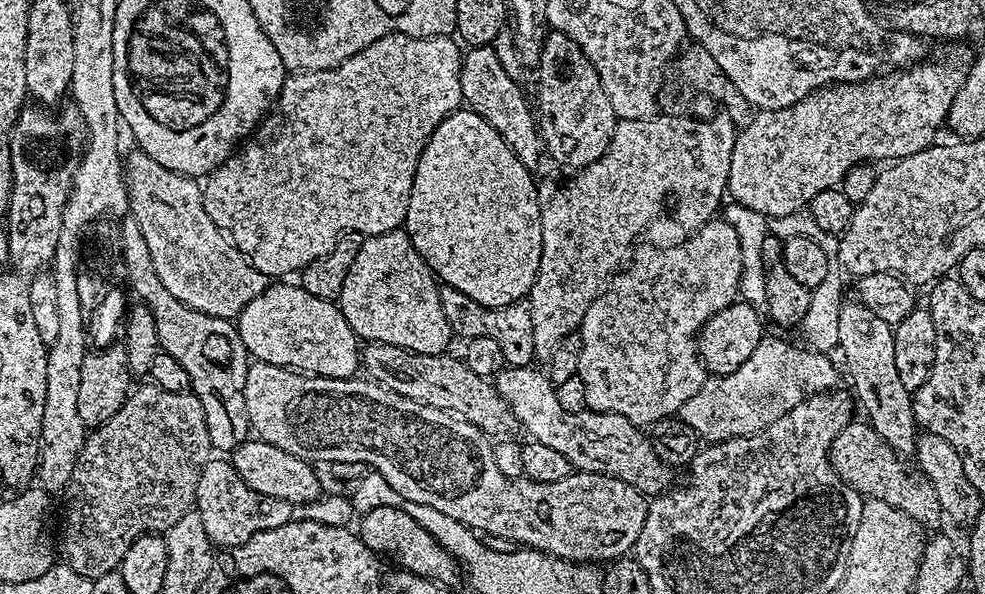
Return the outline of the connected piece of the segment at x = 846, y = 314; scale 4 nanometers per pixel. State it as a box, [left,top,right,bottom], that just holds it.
[838,302,918,454]

